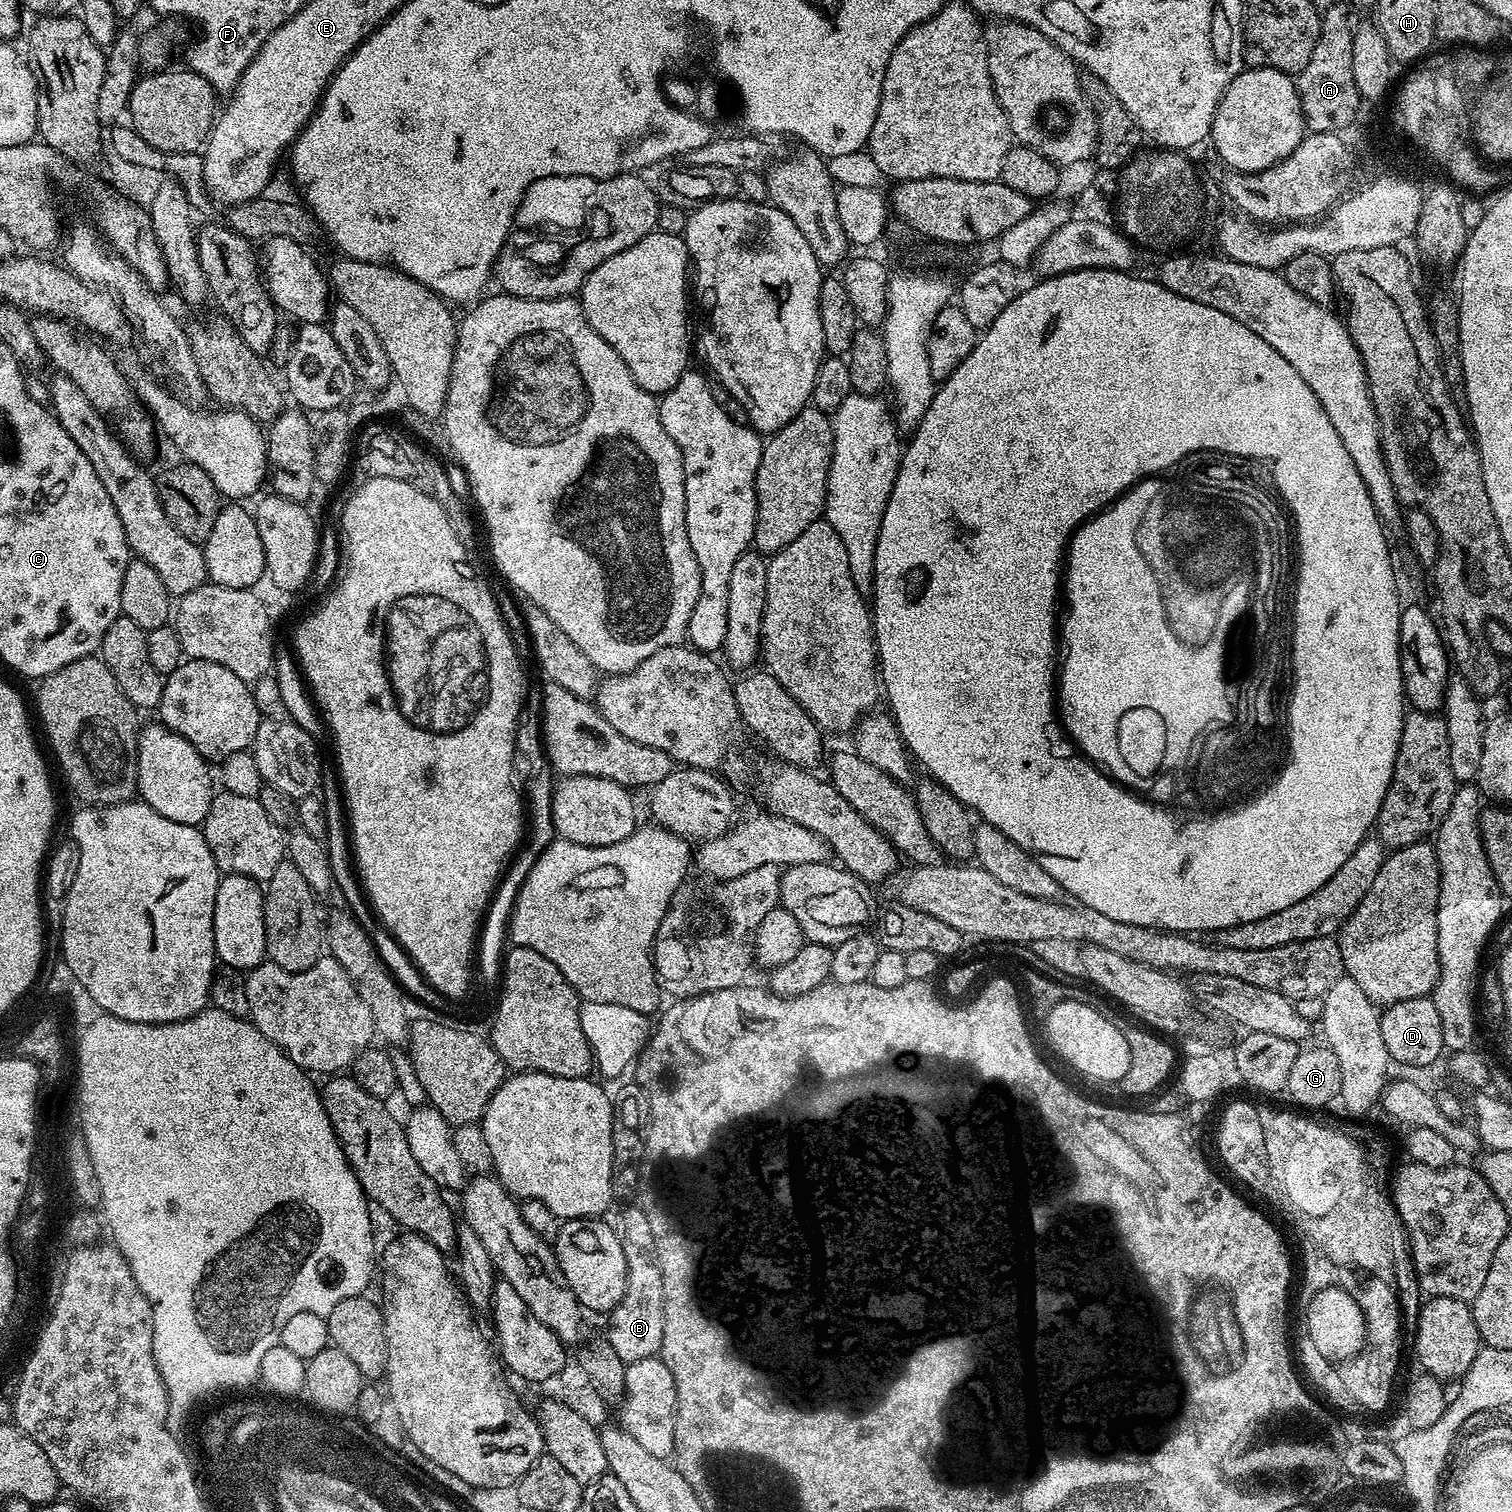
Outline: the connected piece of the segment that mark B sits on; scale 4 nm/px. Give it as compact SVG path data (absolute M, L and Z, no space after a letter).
M638 1206L626 1208L628 1209L614 1220L614 1224L620 1233L622 1254L626 1254L628 1285L624 1301L610 1313L612 1325L608 1328L606 1339L610 1346L614 1346L614 1354L618 1354L618 1358L631 1362L655 1357L659 1353L664 1337L664 1309L661 1300L664 1287L660 1265L655 1261L656 1247L654 1234L650 1234L650 1221Z

